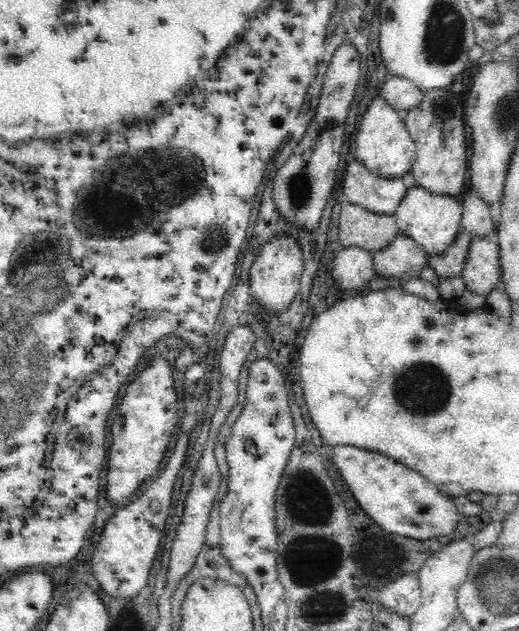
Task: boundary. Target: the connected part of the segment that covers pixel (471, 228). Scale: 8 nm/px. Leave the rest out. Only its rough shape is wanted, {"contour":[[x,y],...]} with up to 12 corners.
{"contour":[[465,193],[460,228],[471,236],[494,233],[489,205]]}

